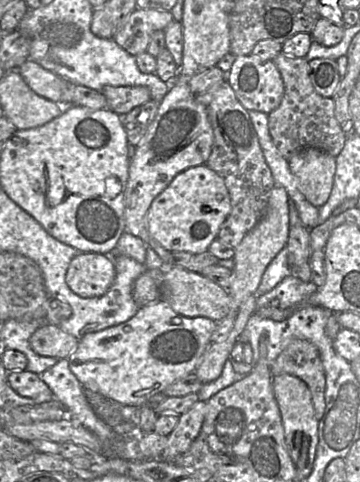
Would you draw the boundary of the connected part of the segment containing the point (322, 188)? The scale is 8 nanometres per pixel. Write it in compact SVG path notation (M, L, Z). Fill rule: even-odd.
M307 148L293 154L288 165L307 201L318 208L323 206L332 190L336 158L322 150Z

